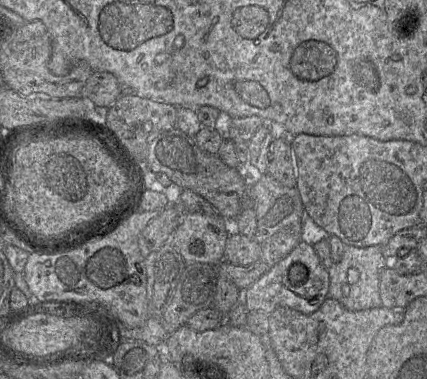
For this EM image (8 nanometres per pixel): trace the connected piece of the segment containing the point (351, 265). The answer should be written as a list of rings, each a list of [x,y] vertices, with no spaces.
[[[344,246],[342,258],[328,268],[329,290],[327,297],[337,300],[351,311],[367,310],[382,305],[380,298],[380,275],[389,266],[389,261],[383,254],[382,246]]]

